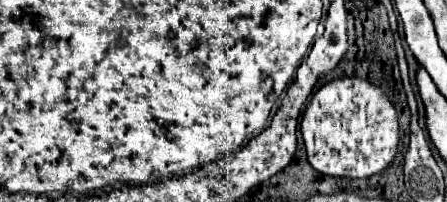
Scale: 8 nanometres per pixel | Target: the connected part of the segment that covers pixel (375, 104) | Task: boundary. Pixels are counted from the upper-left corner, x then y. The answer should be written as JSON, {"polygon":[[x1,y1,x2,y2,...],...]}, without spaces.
{"polygon":[[359,77,335,79,323,85,301,117,307,159,315,171,331,177,363,179,383,171,397,153,397,113,387,95]]}

